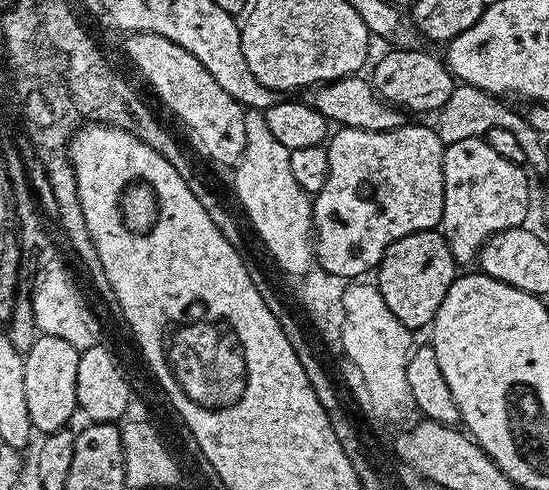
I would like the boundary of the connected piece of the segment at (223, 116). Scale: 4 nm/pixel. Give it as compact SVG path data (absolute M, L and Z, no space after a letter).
M152 33L129 34L125 39L126 53L130 60L136 64L136 69L142 76L148 80L148 85L164 100L164 105L196 136L196 141L217 161L220 165L235 166L240 160L240 156L244 154L246 147L246 123L244 122L245 110L230 95L226 95L226 91L222 91L222 87L218 87L218 83L214 83L214 75L210 75L210 71L206 71L206 67L202 67L202 63L198 63L198 59L194 59L194 55L190 55L190 51L186 51L182 47L172 43L172 41Z

